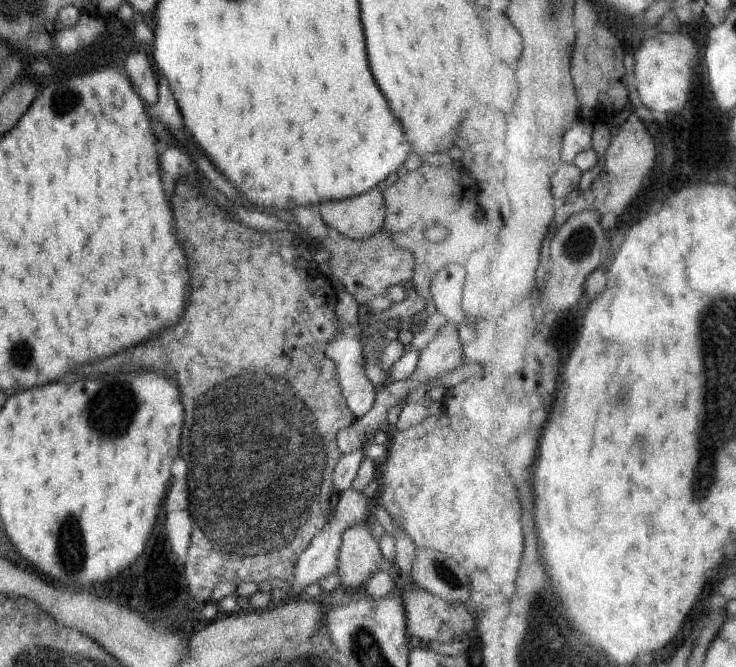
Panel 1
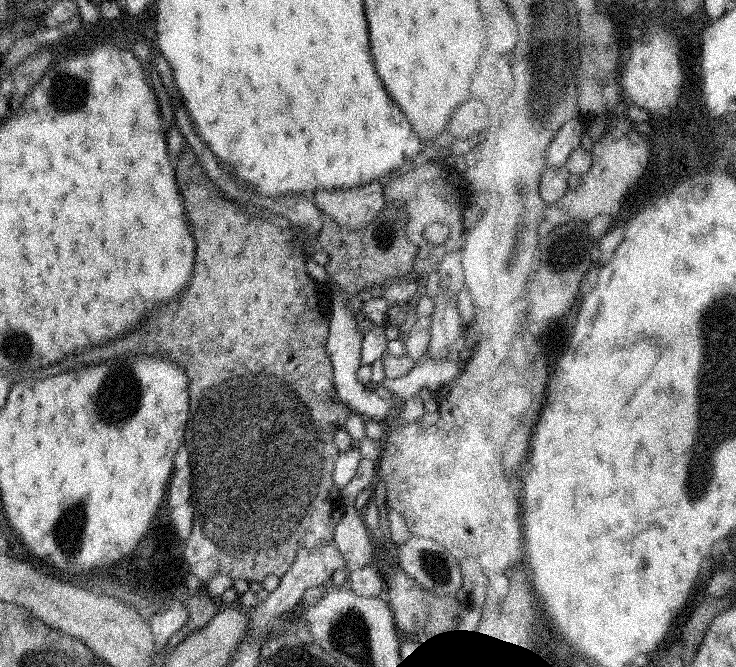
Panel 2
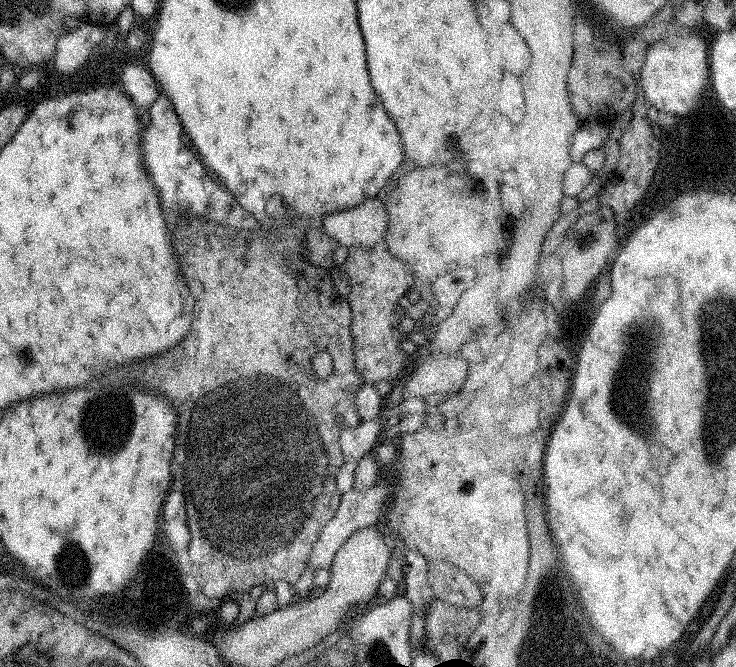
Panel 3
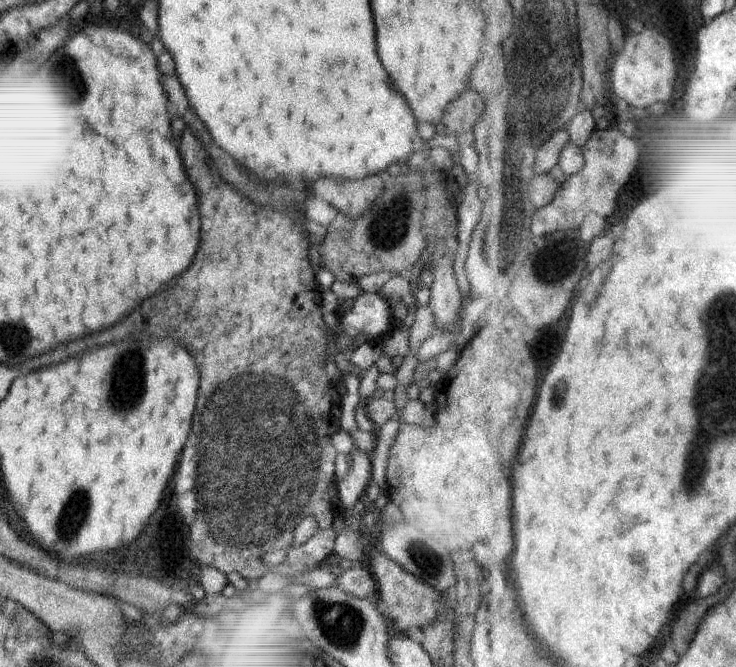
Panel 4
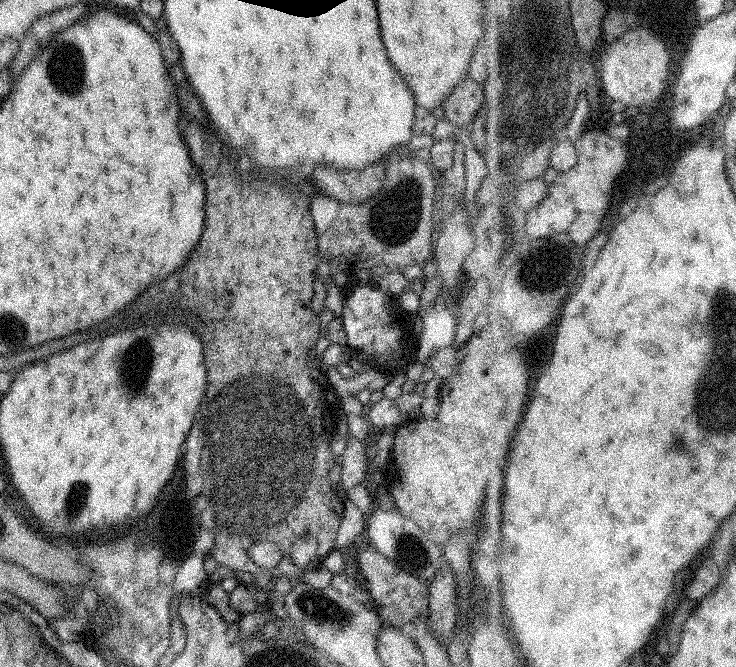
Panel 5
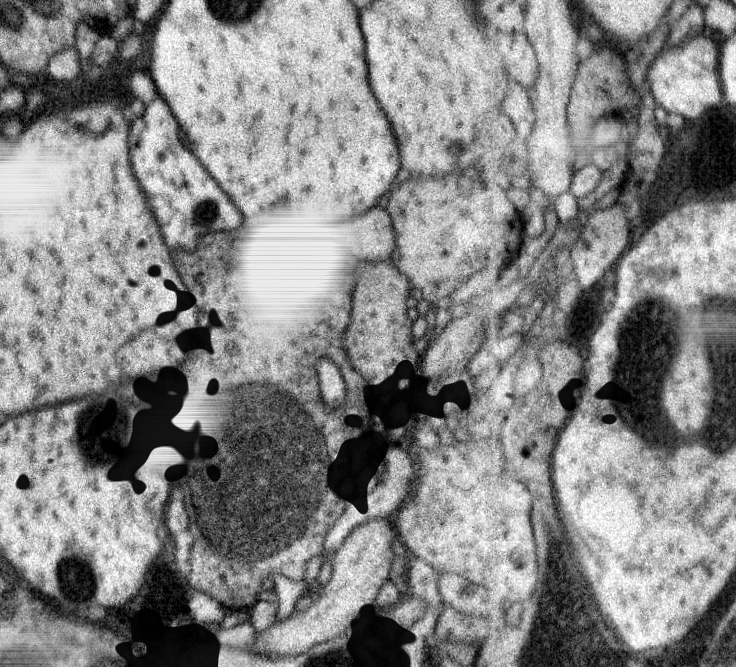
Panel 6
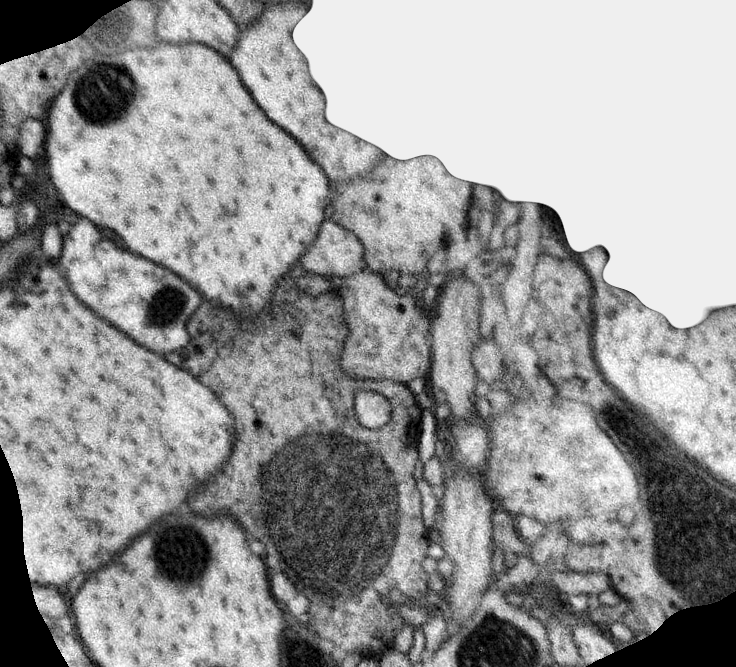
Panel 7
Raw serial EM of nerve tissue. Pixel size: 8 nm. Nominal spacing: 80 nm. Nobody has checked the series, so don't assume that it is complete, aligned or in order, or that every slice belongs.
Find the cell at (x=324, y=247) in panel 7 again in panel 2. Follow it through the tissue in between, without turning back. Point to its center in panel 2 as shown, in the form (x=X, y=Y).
(x=354, y=209)

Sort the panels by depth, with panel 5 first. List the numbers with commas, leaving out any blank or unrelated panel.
5, 4, 2, 1, 3, 6, 7

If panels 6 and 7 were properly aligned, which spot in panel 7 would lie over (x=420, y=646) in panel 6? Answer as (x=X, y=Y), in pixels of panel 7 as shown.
(x=553, y=591)

